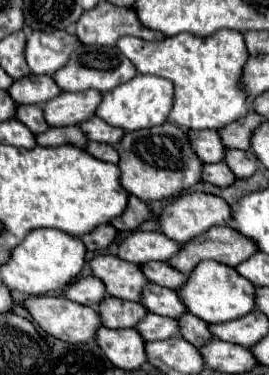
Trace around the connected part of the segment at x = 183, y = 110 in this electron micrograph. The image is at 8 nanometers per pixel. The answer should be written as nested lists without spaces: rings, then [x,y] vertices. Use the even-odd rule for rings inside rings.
[[[219,30],[207,38],[181,32],[163,42],[147,42],[135,36],[123,36],[117,48],[135,64],[141,74],[167,78],[175,84],[175,104],[169,120],[185,130],[221,130],[223,126],[245,118],[253,108],[247,92],[241,88],[243,66],[249,60],[245,38],[235,30]]]

